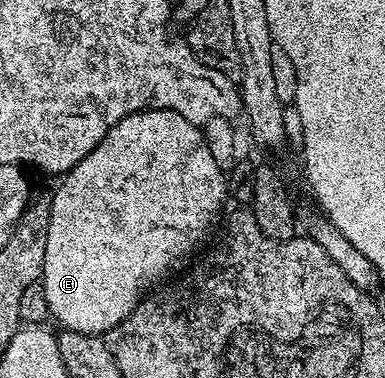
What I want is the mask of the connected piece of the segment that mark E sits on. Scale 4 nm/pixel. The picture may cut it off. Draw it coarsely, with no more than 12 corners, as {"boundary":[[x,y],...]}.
{"boundary":[[146,108],[51,193],[42,283],[106,334],[207,238],[230,184]]}

